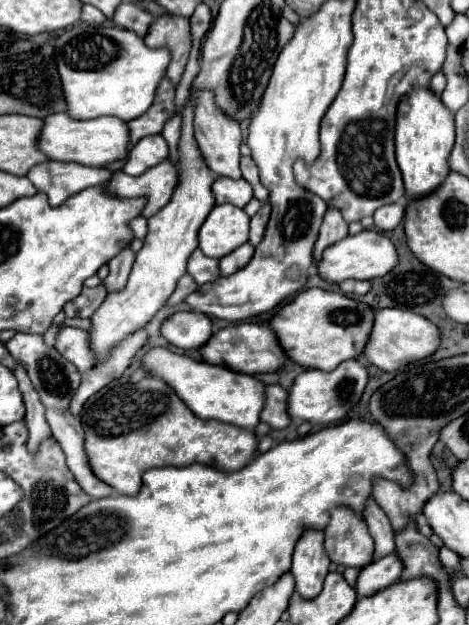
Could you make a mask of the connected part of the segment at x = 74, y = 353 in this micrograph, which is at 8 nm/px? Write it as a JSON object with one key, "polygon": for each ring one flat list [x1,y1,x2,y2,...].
{"polygon":[[63,327,57,335,55,349,61,353,63,359,73,363,79,373,89,371,97,363,97,353,91,347,89,333,75,327]]}

